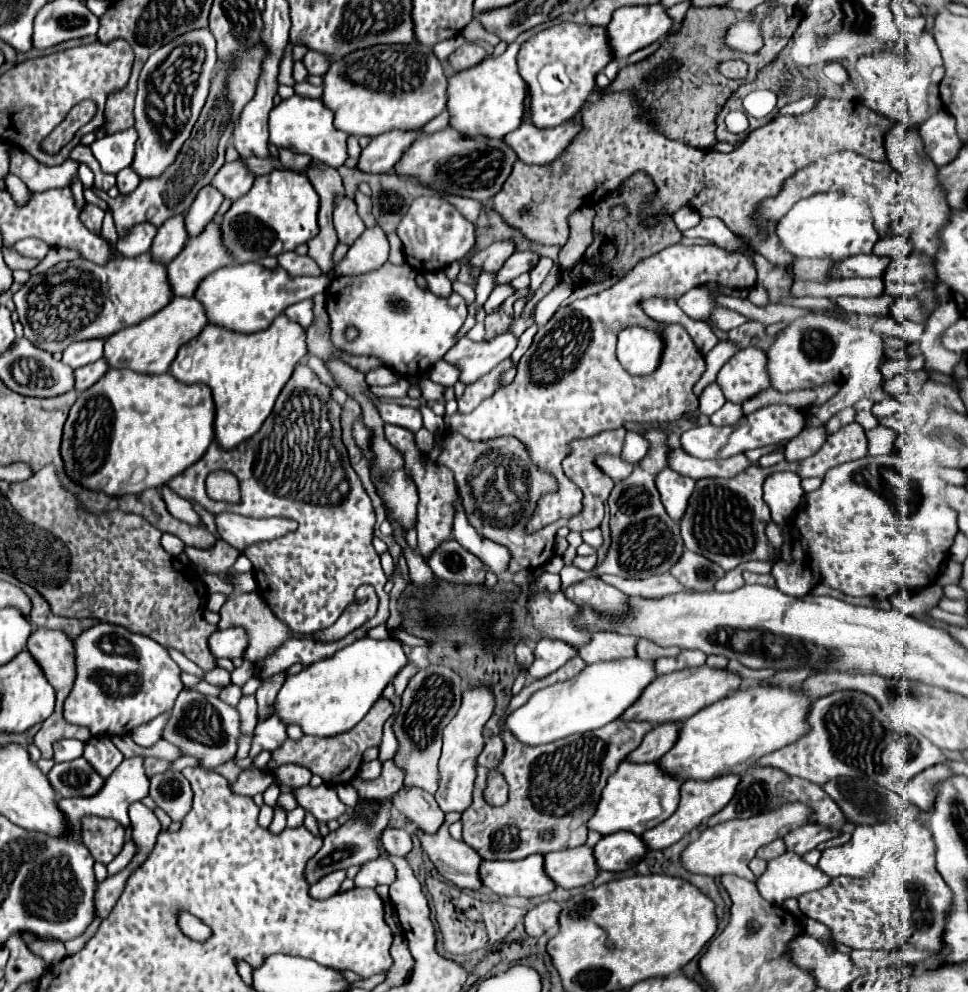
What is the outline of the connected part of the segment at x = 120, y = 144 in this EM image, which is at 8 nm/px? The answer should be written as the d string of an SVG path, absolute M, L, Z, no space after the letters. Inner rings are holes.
M134 127L124 129L124 131L116 131L112 135L98 139L92 145L92 151L94 151L94 157L102 165L102 171L118 173L124 167L128 167L134 159L136 139L138 139L138 133Z

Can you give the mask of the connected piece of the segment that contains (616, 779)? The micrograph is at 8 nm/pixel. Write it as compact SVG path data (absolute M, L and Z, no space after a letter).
M620 763L618 771L608 779L608 785L602 791L596 815L588 821L590 831L610 835L616 831L632 831L642 835L646 829L666 821L678 807L682 779L666 773L660 763Z

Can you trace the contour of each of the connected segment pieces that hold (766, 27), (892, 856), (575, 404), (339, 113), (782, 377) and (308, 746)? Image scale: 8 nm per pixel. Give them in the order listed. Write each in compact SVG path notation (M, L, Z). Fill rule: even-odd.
M692 5L682 21L680 33L674 33L662 39L660 47L644 61L638 61L634 65L624 65L608 89L610 91L634 89L636 95L644 101L644 107L650 109L654 117L658 117L656 125L662 133L666 133L666 137L678 139L698 149L712 147L716 143L714 131L716 131L718 105L722 109L728 97L734 93L734 89L738 89L742 83L754 81L756 73L764 65L776 59L776 55L786 47L792 33L796 31L798 27L796 21L800 21L800 17L794 17L794 15L768 17L766 21L762 21L762 37L764 37L762 51L758 55L748 55L748 53L738 53L736 49L730 49L724 43L726 29L734 25L734 21L742 21L742 17L746 17L746 13L732 7L694 7ZM728 59L742 59L748 63L746 79L734 81L720 75L718 65Z
M914 821L912 841L906 837L898 849L890 849L874 869L870 879L836 877L820 891L804 893L800 909L830 927L838 943L848 943L852 949L894 951L902 943L912 941L920 949L936 951L942 947L942 929L952 903L950 887L936 871L934 839L928 825Z
M670 245L638 263L610 289L560 307L534 335L534 343L520 359L510 385L484 399L472 413L462 415L456 411L444 417L444 429L460 433L468 441L488 441L504 435L516 437L526 445L534 465L556 477L558 489L538 499L536 513L526 523L526 533L534 533L582 509L582 491L560 467L562 459L570 453L572 439L586 439L602 431L618 429L626 421L672 421L698 409L698 397L692 393L692 387L706 369L704 355L682 325L652 321L640 311L638 303L650 297L678 299L706 281L716 281L734 289L750 289L756 285L756 269L750 257L740 253L730 255L716 245ZM630 325L644 325L660 329L662 333L666 349L660 367L650 375L634 377L626 373L616 359L616 337Z
M408 43L408 45L374 45L374 47L368 47L368 49L360 49L356 53L350 53L346 55L344 59L340 61L334 61L330 65L330 69L326 71L324 75L324 105L328 109L332 109L336 113L336 119L334 119L334 125L344 131L344 133L350 133L350 135L368 135L368 137L376 137L376 135L382 135L386 131L392 131L392 129L422 129L428 121L432 121L434 117L438 117L444 109L446 109L446 101L448 101L448 95L446 95L446 87L448 87L448 77L444 75L444 67L442 63L438 61L438 57L434 55L432 47L428 45L422 45L422 43Z
M808 313L806 317L790 321L782 331L776 333L776 339L766 355L766 373L770 377L770 387L774 387L780 393L814 387L826 381L842 383L844 379L854 381L854 378L886 379L880 372L882 337L822 313Z
M378 699L376 705L370 709L370 713L348 733L340 733L338 737L302 737L298 741L286 739L278 749L272 751L272 759L268 763L268 771L276 771L282 765L294 763L310 769L314 775L320 775L324 783L328 785L344 785L350 783L354 777L358 777L358 767L362 763L362 755L368 747L376 747L382 741L382 725L384 721L394 713L394 707L388 699Z

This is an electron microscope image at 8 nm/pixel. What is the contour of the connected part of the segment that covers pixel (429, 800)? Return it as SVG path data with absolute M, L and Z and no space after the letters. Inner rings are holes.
M402 789L398 795L392 795L392 801L394 807L424 833L436 833L444 823L444 813L434 801L434 795L422 789Z

